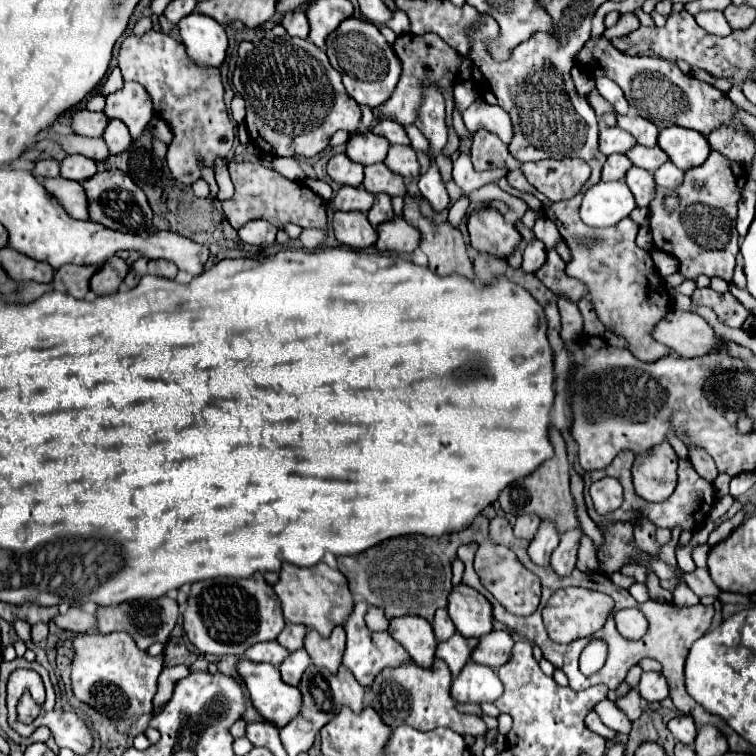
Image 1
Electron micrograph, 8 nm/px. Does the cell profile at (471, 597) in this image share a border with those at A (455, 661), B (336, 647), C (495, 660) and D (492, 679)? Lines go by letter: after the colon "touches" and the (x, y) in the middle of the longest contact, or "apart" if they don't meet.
A: touches (467, 637)
B: apart
C: touches (486, 634)
D: apart

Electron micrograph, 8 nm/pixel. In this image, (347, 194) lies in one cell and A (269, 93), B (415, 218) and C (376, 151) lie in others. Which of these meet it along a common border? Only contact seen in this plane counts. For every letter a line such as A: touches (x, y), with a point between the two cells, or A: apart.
A: apart
B: apart
C: apart

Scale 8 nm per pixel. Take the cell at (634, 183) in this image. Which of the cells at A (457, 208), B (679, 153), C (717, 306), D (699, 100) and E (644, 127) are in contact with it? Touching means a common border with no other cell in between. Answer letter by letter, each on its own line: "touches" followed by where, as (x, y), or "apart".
A: apart
B: apart
C: apart
D: apart
E: apart

